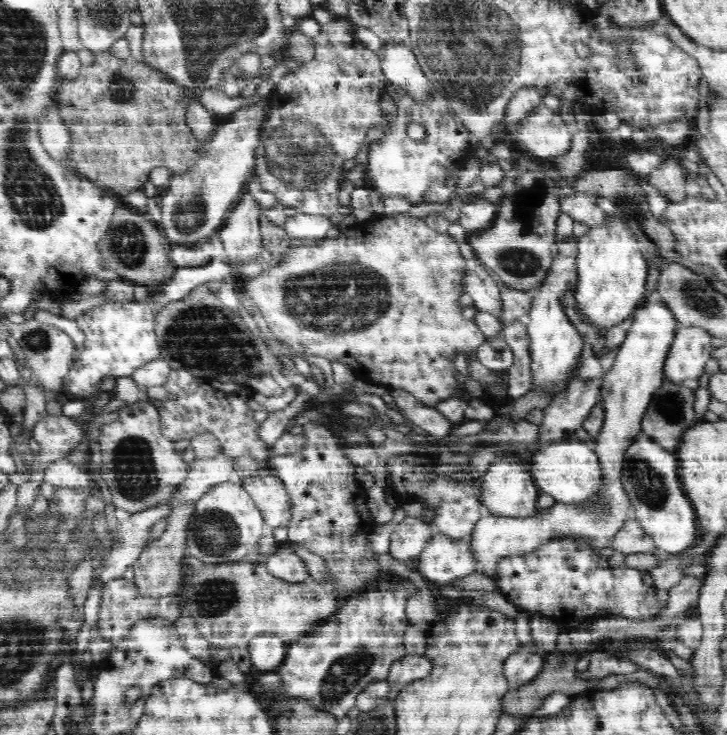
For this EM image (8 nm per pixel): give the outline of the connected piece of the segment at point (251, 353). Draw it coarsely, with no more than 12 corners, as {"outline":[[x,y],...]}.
{"outline":[[206,283],[155,317],[163,359],[211,383],[285,369]]}

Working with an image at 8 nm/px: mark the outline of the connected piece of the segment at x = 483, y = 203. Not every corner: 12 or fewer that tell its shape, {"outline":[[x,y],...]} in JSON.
{"outline":[[468,193],[458,224],[470,233],[492,226],[498,204]]}

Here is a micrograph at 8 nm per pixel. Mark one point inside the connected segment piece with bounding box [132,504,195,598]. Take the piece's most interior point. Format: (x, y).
(158, 572)

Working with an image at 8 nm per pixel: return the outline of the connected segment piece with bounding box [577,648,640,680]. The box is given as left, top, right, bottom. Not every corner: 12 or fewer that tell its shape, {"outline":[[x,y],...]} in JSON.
{"outline":[[592,650],[579,679],[632,674],[640,669],[628,658]]}

